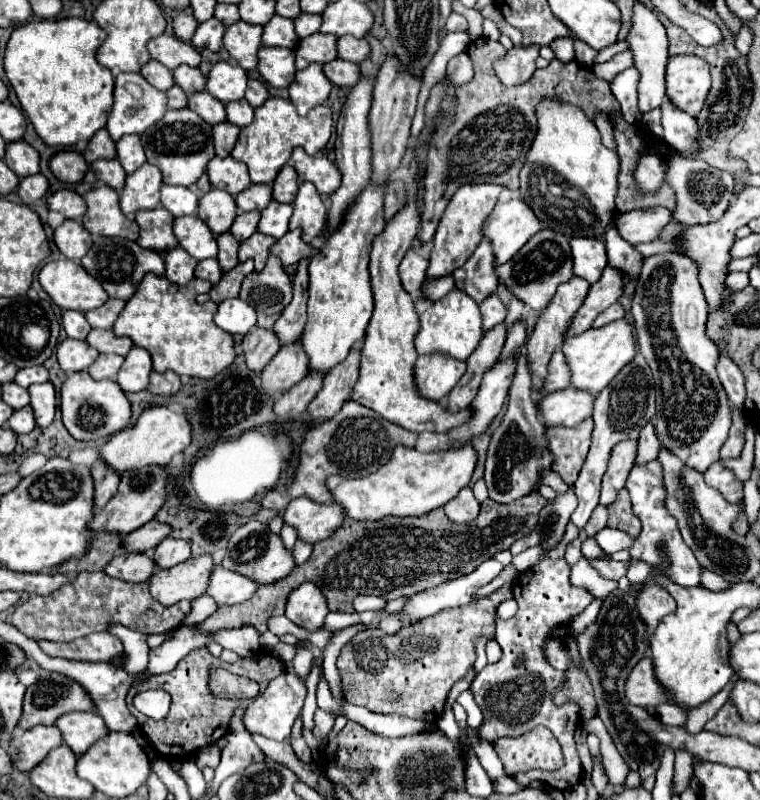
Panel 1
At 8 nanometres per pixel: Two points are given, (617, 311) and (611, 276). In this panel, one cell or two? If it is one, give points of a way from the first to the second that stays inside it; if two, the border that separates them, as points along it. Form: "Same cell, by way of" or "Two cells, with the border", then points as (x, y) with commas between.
Two cells, with the border (592, 327), (595, 318), (599, 314), (602, 314), (609, 306), (618, 302)

